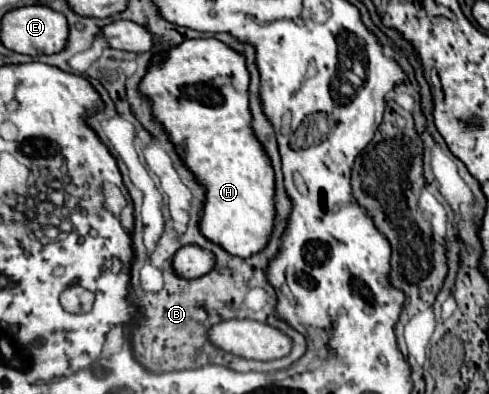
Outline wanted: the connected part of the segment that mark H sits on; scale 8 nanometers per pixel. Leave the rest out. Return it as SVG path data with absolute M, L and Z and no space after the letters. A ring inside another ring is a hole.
M191 39L179 47L173 47L165 57L155 57L145 79L141 81L141 91L153 101L153 115L163 123L169 133L171 143L185 159L195 177L207 187L205 211L199 223L201 233L223 245L231 255L251 257L263 251L271 239L275 227L275 173L263 143L257 139L249 109L249 71L245 65L245 55L233 51L223 41Z

